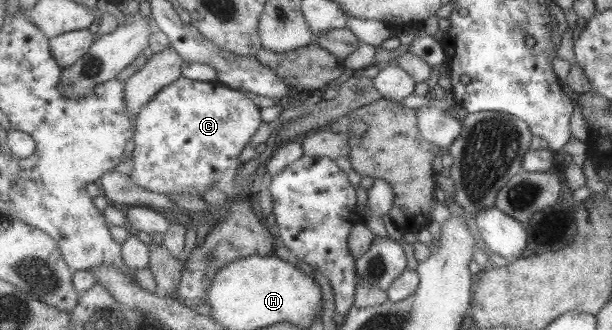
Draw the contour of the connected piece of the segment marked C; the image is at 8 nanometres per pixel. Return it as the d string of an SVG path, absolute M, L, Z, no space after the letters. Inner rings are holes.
M182 75L153 95L154 98L148 100L135 116L132 167L128 175L138 186L166 196L168 193L184 193L202 197L208 186L213 185L227 200L244 197L256 187L257 175L238 180L234 177L242 166L237 156L260 124L260 108L248 96L218 80L200 82Z

